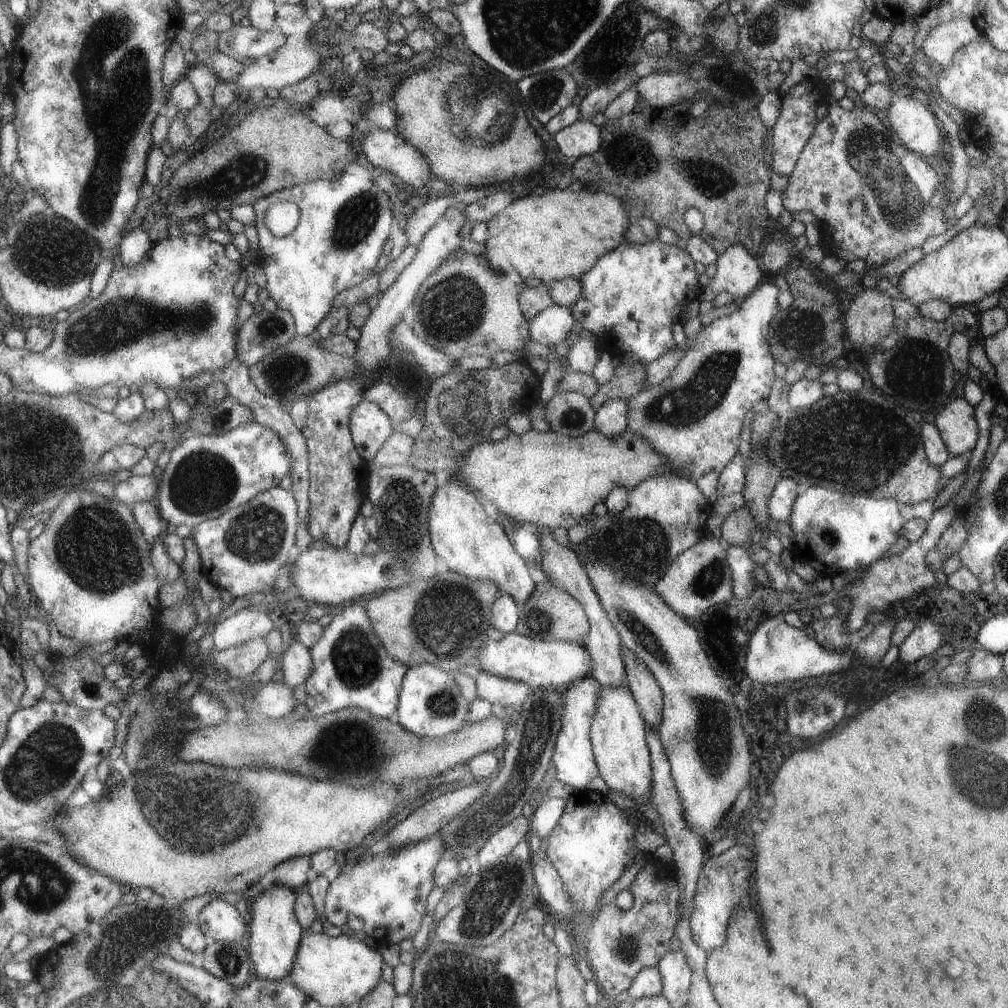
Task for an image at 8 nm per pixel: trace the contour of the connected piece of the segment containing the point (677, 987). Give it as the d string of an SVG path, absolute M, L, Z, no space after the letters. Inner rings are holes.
M679 949L667 950L657 962L656 968L663 984L660 995L669 1002L682 998L688 990L691 976L691 970L683 952Z

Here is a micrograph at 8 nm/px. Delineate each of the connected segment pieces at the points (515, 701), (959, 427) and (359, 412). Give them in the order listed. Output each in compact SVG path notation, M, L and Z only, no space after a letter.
M480 672L475 678L475 698L486 700L489 704L521 706L529 696L531 689L524 687L521 681L493 676Z
M955 397L935 415L933 423L939 430L949 456L970 453L975 446L979 430L973 408L963 398Z
M362 400L353 409L351 432L356 449L371 462L391 435L395 433L395 424L388 415L374 402Z

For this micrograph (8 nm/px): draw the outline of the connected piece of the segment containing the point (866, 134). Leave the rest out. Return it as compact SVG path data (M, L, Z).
M826 105L827 114L818 121L813 128L809 140L806 140L803 150L797 157L797 162L793 170L787 175L787 184L781 191L781 204L783 210L792 215L799 210L807 210L815 217L815 222L819 224L822 231L820 248L835 258L848 263L852 260L864 260L866 266L871 269L879 268L883 263L899 256L909 248L927 248L938 242L939 236L946 236L950 233L946 220L942 220L942 212L907 212L907 214L893 214L889 210L881 210L877 202L879 192L877 192L877 182L881 180L899 180L901 192L913 192L917 198L917 208L934 194L935 190L940 190L936 172L923 157L902 148L901 144L895 144L891 138L891 133L879 121L879 119L865 107L853 107L852 110L844 110L839 105Z

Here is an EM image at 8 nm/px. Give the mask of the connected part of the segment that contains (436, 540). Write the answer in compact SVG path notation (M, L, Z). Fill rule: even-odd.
M451 479L451 482L443 488L439 488L433 506L431 506L431 518L429 518L429 530L433 536L433 546L437 548L437 556L441 560L447 562L447 566L453 572L461 572L463 576L469 576L473 580L491 580L497 584L497 580L493 578L501 578L501 574L507 570L525 570L523 564L527 564L519 554L515 554L515 550L511 548L511 543L507 540L503 527L499 526L499 522L495 522L495 518L491 520L485 512L483 506L479 504L479 500L469 492L467 486L461 486L463 482Z

